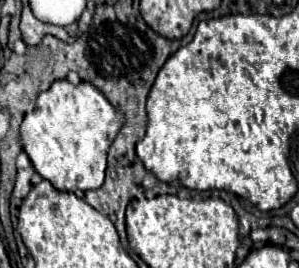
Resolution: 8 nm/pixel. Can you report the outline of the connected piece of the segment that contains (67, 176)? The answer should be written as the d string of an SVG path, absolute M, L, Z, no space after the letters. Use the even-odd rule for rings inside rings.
M57 80L37 96L35 110L23 118L21 142L35 170L57 190L85 192L103 184L107 148L123 122L123 114L115 110L93 84L81 82L73 86L67 80Z

